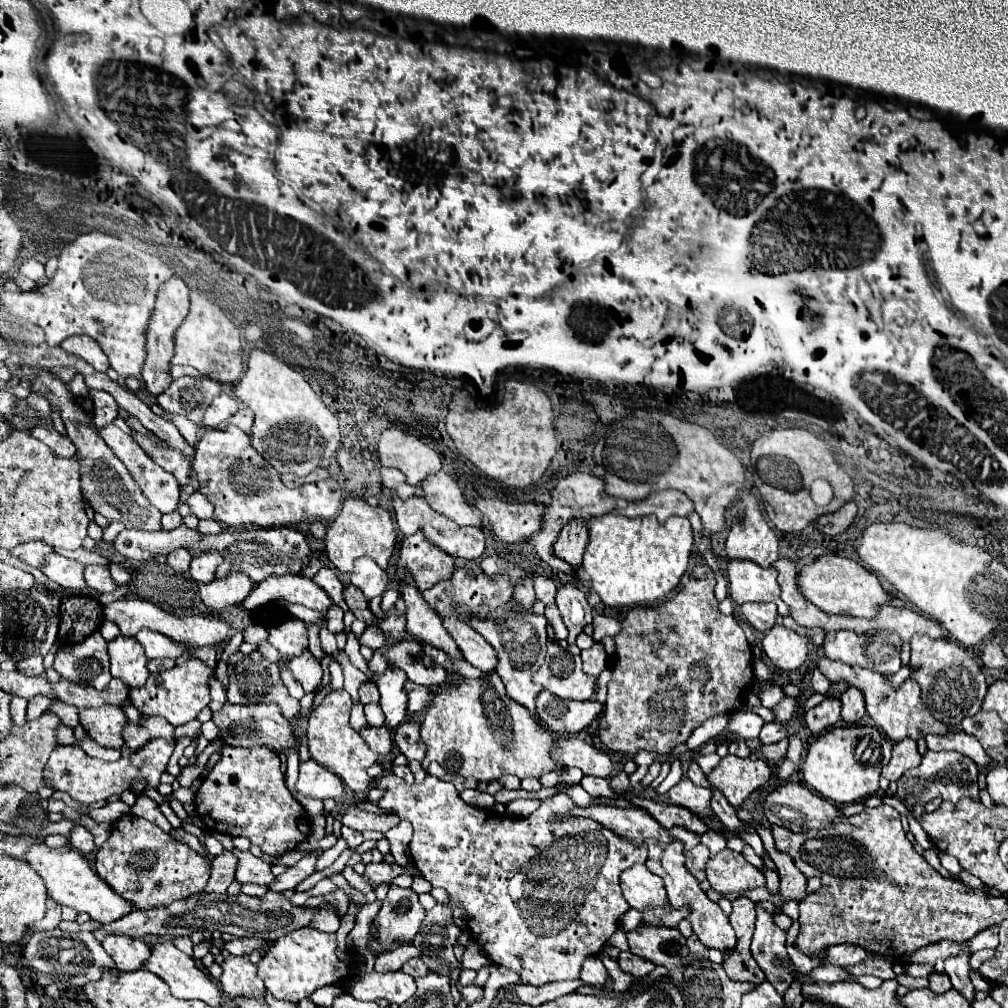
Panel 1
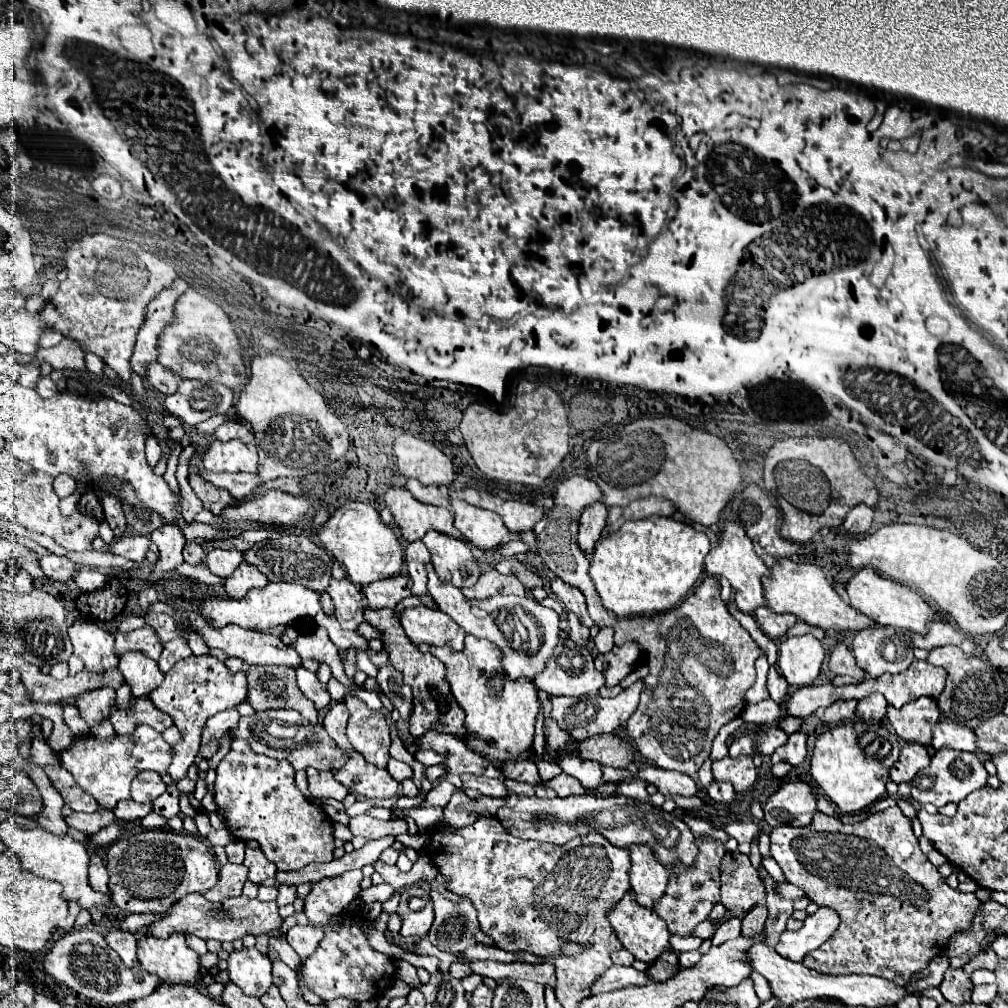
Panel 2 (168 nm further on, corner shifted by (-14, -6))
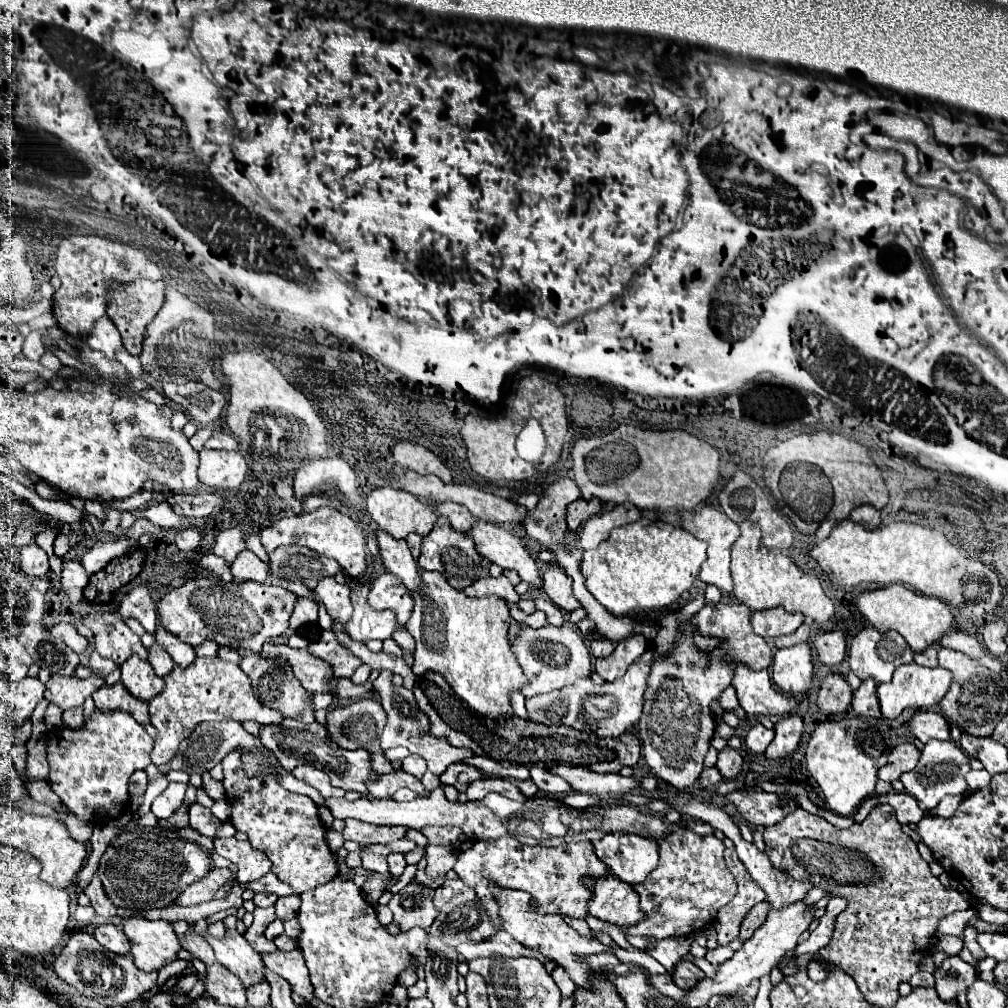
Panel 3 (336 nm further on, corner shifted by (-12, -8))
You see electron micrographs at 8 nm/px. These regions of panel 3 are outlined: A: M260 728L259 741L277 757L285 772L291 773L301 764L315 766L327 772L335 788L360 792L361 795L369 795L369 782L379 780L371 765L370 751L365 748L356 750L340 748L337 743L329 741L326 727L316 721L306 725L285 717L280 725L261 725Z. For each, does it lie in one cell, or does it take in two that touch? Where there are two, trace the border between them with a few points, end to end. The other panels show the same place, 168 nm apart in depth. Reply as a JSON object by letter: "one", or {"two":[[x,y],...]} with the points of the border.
{"A":"one"}

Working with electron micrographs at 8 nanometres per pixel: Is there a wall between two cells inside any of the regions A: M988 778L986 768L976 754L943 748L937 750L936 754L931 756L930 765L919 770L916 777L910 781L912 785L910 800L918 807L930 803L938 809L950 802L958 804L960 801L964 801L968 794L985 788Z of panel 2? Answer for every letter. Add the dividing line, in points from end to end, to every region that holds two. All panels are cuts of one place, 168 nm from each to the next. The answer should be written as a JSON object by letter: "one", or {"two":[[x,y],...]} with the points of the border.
{"A":"one"}

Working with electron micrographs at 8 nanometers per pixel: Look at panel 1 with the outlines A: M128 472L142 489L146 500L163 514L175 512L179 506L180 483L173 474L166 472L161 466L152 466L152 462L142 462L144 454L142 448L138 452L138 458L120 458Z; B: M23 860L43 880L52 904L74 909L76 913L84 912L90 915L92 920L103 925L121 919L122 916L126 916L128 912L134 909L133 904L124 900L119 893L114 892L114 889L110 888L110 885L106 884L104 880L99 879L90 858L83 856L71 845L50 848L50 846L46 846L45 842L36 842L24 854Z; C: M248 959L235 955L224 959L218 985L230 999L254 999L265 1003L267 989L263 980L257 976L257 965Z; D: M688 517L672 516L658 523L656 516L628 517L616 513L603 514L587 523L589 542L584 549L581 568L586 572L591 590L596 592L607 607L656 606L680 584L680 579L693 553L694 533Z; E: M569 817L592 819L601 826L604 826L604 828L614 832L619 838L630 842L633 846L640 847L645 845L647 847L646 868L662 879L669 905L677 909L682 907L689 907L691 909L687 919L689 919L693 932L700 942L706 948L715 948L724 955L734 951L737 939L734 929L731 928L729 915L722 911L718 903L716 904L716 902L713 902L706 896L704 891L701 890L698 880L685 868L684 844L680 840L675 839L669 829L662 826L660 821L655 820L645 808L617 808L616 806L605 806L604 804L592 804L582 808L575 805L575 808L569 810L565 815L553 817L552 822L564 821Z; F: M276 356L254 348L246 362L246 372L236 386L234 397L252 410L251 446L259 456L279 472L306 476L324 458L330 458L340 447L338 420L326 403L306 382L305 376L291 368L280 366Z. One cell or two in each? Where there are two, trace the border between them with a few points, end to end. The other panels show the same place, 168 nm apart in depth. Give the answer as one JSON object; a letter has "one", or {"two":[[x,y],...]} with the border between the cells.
{"A":"one","B":"one","C":"one","D":"one","E":"one","F":"one"}

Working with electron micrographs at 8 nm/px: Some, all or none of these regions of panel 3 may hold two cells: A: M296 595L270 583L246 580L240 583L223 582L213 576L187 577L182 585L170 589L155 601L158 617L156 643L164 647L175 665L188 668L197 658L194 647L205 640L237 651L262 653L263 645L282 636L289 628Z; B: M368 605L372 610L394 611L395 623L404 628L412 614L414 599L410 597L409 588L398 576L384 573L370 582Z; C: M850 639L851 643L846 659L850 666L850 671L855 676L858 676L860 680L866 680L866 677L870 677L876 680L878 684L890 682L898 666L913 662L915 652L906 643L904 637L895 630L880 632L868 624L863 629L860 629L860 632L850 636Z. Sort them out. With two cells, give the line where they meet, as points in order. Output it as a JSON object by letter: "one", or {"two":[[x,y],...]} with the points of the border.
{"A":{"two":[[158,626],[160,625],[177,639],[193,647]]},"B":"one","C":"one"}

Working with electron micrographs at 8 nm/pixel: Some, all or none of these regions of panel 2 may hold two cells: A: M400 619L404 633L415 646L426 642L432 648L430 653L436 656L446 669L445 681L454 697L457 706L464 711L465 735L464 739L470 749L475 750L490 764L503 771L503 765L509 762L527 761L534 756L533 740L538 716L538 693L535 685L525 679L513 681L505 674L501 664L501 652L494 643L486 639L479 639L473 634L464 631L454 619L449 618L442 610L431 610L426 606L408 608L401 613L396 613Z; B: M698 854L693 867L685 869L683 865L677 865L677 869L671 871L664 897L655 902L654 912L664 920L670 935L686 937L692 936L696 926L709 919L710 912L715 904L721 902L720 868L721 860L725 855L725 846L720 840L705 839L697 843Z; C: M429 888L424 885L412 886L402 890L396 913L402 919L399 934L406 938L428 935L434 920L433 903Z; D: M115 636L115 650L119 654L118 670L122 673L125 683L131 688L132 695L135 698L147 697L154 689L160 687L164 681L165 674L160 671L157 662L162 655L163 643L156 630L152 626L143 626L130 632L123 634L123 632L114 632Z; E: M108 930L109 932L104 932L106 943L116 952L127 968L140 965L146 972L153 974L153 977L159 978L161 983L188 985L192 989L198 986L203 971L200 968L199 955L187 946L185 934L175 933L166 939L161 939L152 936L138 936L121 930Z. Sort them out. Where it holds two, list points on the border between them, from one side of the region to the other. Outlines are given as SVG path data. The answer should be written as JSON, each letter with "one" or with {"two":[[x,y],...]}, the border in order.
{"A":{"two":[[467,633],[464,637],[464,646],[459,651],[451,649],[447,645],[432,647]]},"B":"one","C":"one","D":{"two":[[119,655],[126,651],[137,650],[156,661]]},"E":{"two":[[138,936],[136,941],[139,964]]}}

